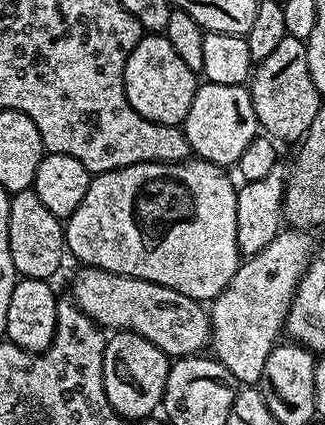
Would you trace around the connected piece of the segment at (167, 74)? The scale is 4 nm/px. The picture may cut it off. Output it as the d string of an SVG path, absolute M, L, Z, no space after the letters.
M160 32L145 33L124 65L124 87L130 104L143 118L161 122L163 126L180 126L183 123L190 112L197 85L197 71L190 69L186 60L174 52L174 44L170 44L168 37Z

